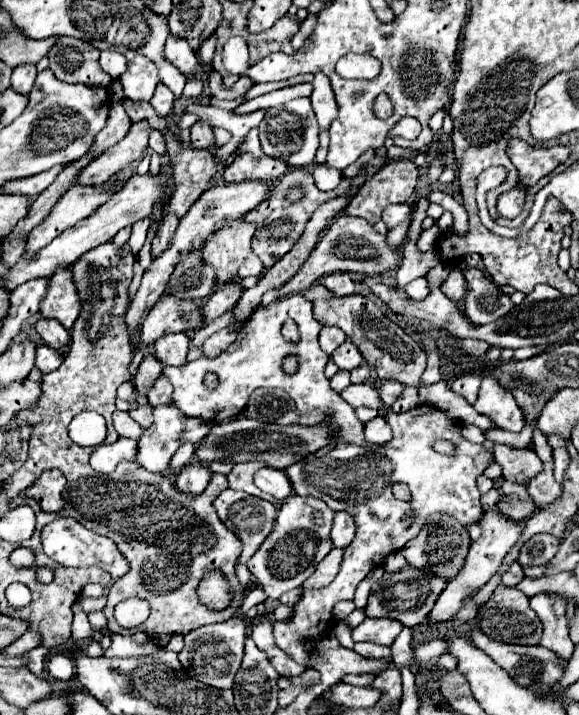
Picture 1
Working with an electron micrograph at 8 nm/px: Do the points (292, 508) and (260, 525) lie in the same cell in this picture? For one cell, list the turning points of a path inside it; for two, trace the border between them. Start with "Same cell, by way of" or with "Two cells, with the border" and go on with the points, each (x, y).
Two cells, with the border (247, 565), (249, 559), (260, 548), (261, 543), (264, 543), (265, 539), (272, 533), (277, 518), (278, 505)

